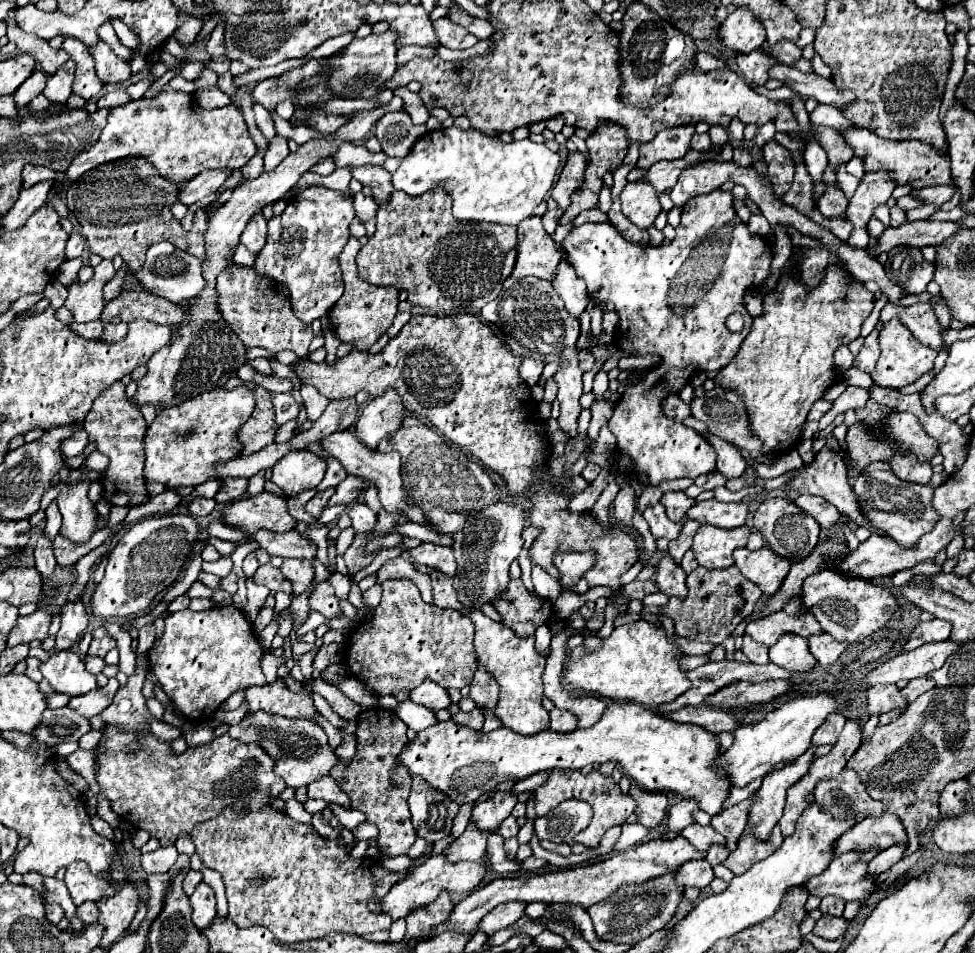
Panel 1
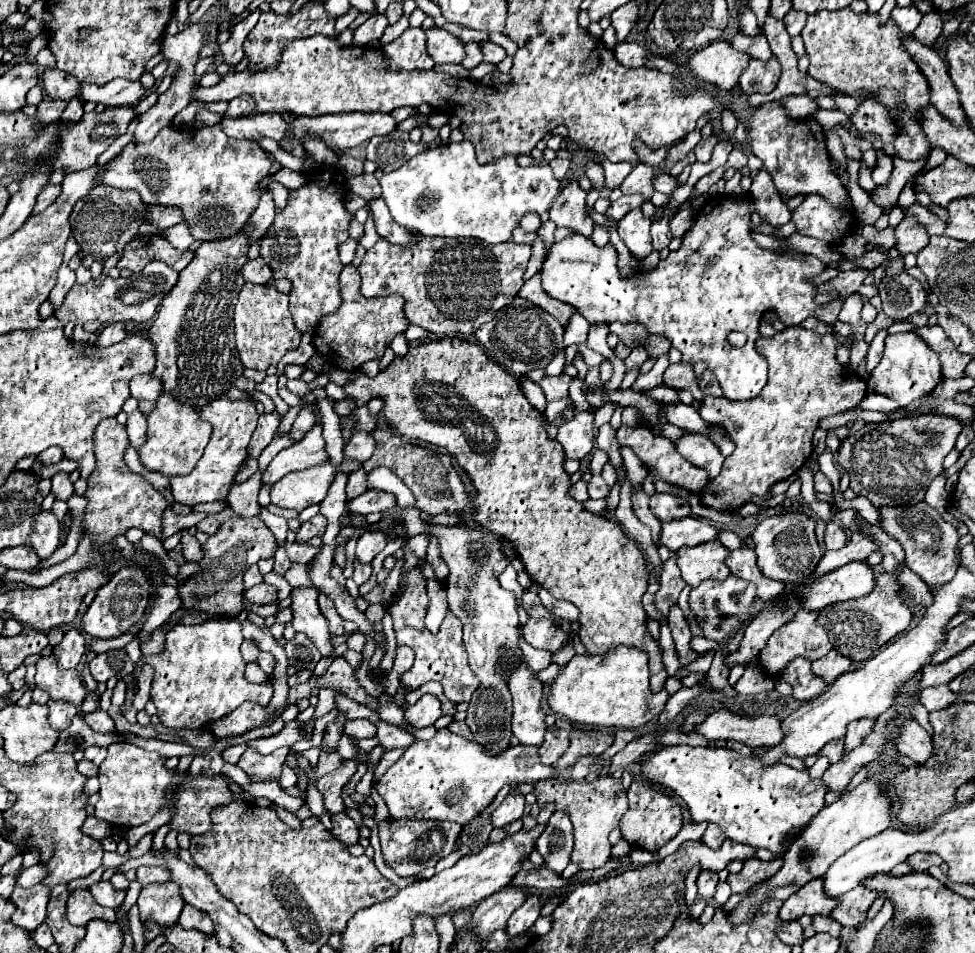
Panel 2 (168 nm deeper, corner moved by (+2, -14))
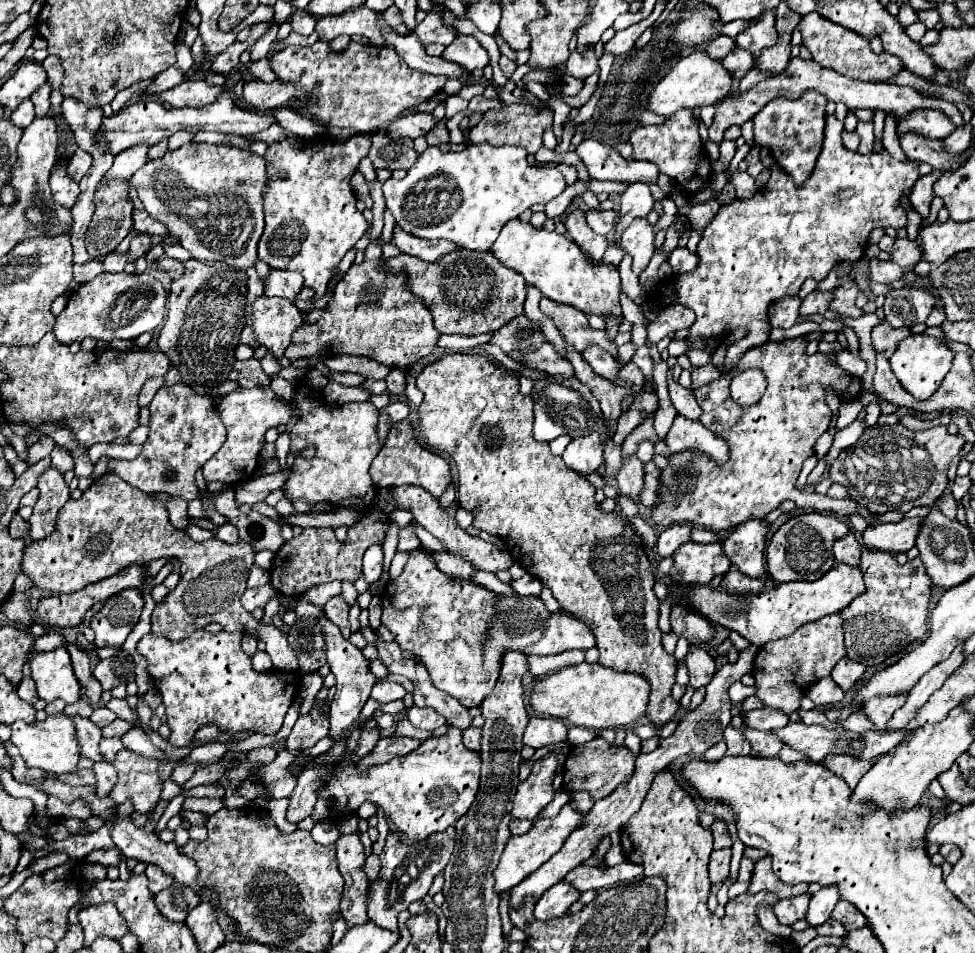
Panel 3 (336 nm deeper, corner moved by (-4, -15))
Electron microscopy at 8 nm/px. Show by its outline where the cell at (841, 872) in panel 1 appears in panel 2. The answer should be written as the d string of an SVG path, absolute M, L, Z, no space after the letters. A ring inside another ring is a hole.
M815 878L813 882L807 882L799 892L791 894L783 902L783 906L779 910L779 918L781 920L797 920L803 914L807 914L807 916L815 916L815 914L829 916L835 904L837 904L837 900L825 896L823 880Z

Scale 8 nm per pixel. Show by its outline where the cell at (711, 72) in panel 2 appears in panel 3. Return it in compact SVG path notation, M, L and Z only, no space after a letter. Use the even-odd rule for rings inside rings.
M693 51L689 57L681 59L651 91L647 99L647 109L651 109L657 115L669 117L679 109L695 109L695 107L707 107L717 105L721 99L729 97L733 89L733 77L723 67L719 59L709 57L705 51Z

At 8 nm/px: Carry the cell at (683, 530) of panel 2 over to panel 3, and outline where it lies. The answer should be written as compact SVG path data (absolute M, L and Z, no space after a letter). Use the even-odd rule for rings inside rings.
M671 525L657 539L657 555L671 557L681 545L691 541L691 525Z

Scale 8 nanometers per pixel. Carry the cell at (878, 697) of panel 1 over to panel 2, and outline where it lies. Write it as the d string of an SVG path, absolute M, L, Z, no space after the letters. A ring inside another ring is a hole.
M909 720L901 726L897 748L903 756L909 756L919 764L925 764L935 754L931 736L917 724L917 720Z

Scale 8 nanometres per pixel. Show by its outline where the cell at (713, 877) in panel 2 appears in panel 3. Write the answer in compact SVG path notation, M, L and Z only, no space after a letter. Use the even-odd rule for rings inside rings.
M719 849L719 851L711 853L709 879L711 879L713 887L723 883L725 877L729 875L729 861L731 861L731 849Z

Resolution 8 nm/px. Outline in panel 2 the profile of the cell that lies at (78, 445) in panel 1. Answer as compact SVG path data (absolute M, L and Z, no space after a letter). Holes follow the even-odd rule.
M53 446L53 448L43 450L43 452L37 456L37 462L43 464L43 466L47 466L47 464L57 464L61 458L63 458L63 450L57 448L57 446Z

